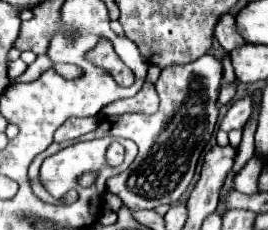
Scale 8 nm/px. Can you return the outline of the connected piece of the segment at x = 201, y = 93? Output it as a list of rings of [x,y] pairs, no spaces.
[[[203,55],[185,67],[177,67],[175,71],[165,67],[155,83],[161,99],[155,115],[127,113],[121,117],[109,117],[109,135],[133,139],[139,147],[137,161],[131,163],[129,173],[121,173],[107,181],[107,189],[121,197],[123,205],[131,211],[155,209],[163,203],[171,205],[187,191],[193,181],[197,161],[217,125],[217,93],[221,87],[221,75],[223,67],[213,55]]]

